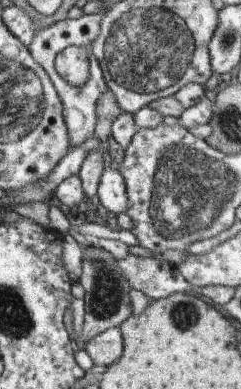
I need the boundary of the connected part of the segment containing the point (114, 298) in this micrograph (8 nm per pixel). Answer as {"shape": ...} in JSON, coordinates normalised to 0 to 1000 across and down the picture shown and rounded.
{"shape":[[[369,630],[340,638],[340,707],[328,725],[353,743],[357,799],[349,812],[344,861],[332,866],[340,877],[361,882],[369,871],[398,866],[411,856],[456,843],[490,843],[548,807],[544,774],[535,748],[548,743],[535,722],[510,712],[502,697],[485,686],[485,671],[473,658],[432,640],[394,638]]]}

